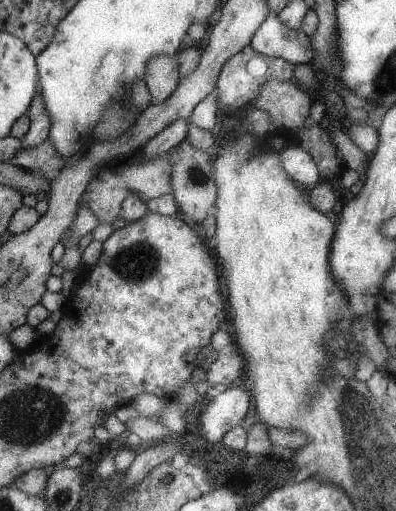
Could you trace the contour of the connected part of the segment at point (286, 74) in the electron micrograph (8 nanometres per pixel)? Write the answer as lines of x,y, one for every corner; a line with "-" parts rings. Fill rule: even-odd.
249,44
244,46
240,52
226,60
218,73
214,88
218,96
218,110
238,110
242,104
258,96
258,90
266,80
292,80
294,66
283,58
260,54
252,50

